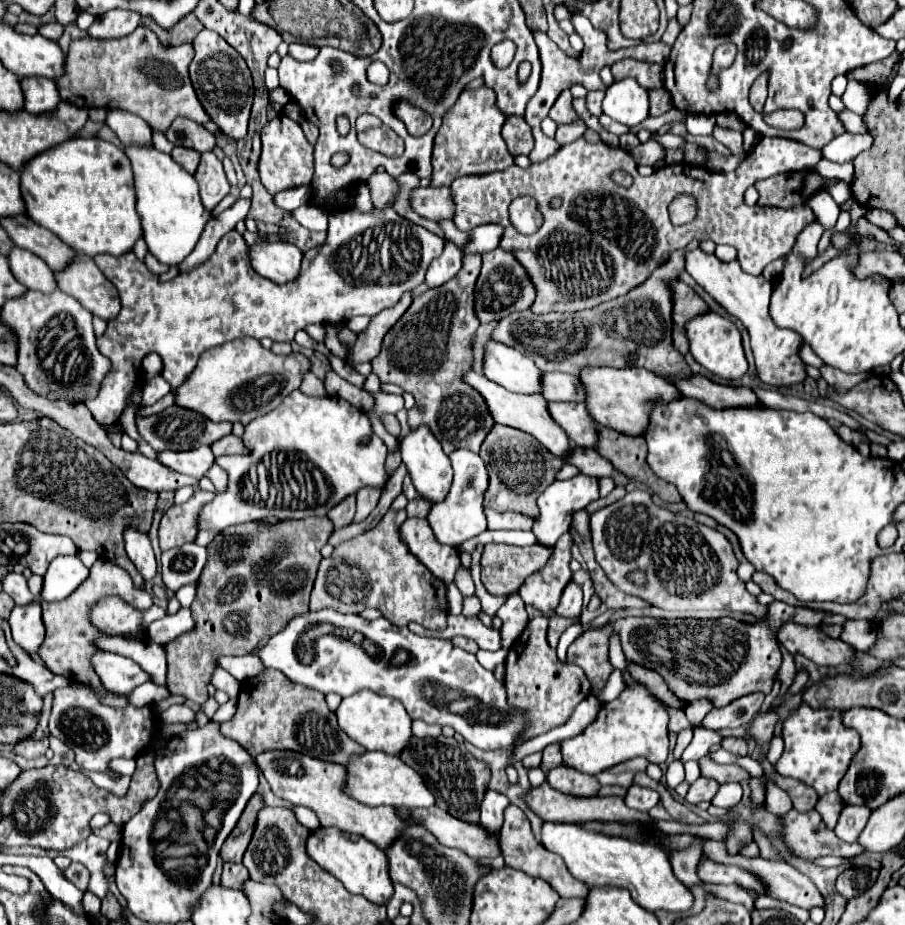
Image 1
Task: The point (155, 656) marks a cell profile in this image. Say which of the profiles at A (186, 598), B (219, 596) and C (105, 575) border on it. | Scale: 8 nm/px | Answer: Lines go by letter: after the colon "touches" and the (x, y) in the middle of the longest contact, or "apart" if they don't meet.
A: apart
B: touches (166, 666)
C: touches (93, 640)

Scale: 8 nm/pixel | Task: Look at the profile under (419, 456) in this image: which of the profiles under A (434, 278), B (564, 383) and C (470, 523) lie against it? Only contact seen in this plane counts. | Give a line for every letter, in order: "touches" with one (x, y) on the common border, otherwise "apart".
A: apart
B: apart
C: touches (451, 480)

